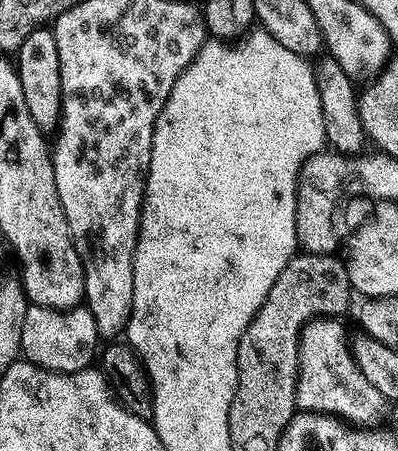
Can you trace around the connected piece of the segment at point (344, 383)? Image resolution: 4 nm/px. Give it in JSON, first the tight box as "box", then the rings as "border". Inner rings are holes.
{"box":[294,317,382,425],"border":[[[315,317],[298,336],[298,384],[294,390],[297,406],[302,411],[327,413],[343,420],[366,425],[382,411],[382,394],[360,373],[346,327],[338,317]]]}

